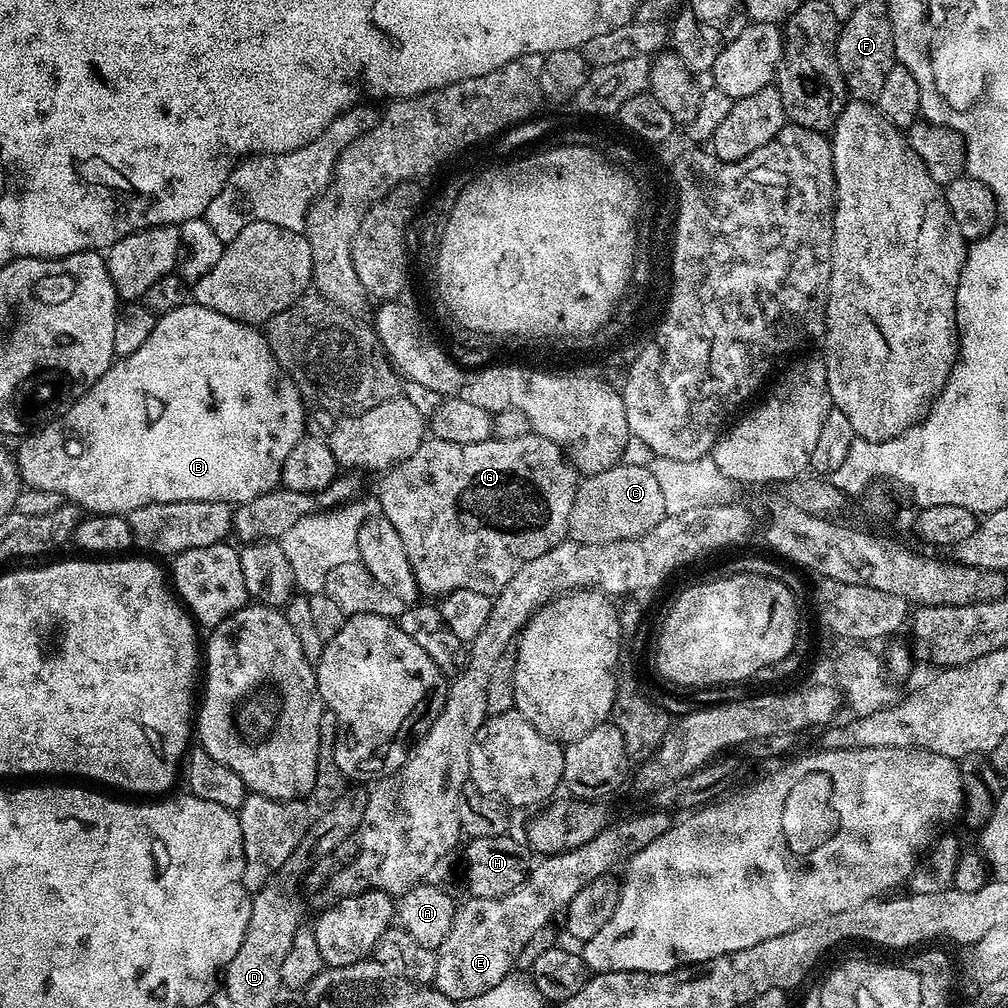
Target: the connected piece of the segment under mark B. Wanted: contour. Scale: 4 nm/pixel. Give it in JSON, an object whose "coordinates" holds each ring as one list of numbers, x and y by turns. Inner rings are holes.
{"coordinates":[[186,302,178,310,170,310,165,316,159,317,150,338,146,338,145,344,134,350,134,354,119,357,106,370,106,374,98,378,98,382,79,393,59,415,25,435,19,441,20,449,16,454,14,452,14,468,21,481,35,492,52,492,88,514,124,516,142,506,187,500,239,506,273,491,280,484,280,470,286,454,290,454,290,450,294,450,294,446,298,446,298,442,306,435,304,422,300,419,300,408,300,391,278,370,268,337,259,327,226,318,226,314,218,314,201,304]]}

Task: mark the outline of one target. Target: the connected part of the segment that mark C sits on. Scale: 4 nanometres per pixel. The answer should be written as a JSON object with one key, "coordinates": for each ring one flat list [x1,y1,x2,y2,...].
{"coordinates":[[621,462,593,476,584,476,577,483,567,539,576,544,607,544,609,540,644,536,667,515,661,487,650,468]]}

